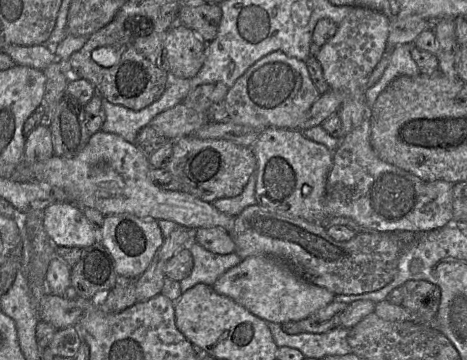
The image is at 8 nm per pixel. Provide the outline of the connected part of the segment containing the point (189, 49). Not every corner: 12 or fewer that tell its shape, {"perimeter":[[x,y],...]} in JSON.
{"perimeter":[[180,21],[167,31],[172,78],[202,68],[207,43]]}

